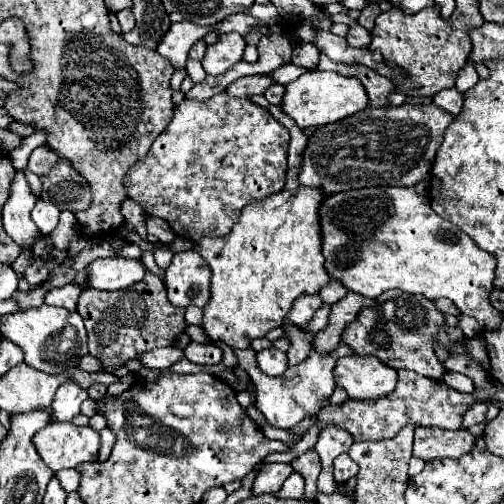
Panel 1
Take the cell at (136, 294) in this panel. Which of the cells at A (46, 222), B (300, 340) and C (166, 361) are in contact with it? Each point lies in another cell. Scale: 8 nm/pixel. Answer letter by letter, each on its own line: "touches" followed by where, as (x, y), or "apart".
A: apart
B: apart
C: touches (154, 349)

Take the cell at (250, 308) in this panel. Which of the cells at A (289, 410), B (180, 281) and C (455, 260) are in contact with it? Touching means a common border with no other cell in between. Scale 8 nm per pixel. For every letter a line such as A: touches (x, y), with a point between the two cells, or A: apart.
A: touches (241, 348)
B: touches (210, 274)
C: touches (322, 238)

